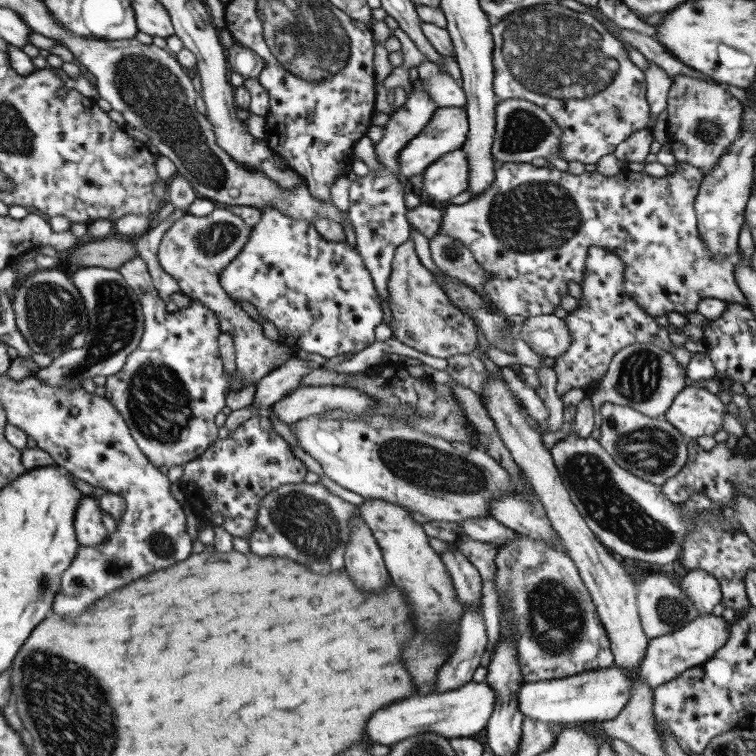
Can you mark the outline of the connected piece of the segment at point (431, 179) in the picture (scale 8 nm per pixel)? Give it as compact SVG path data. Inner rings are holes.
M464 150L448 152L424 169L422 192L431 200L450 201L454 196L468 190L470 166Z

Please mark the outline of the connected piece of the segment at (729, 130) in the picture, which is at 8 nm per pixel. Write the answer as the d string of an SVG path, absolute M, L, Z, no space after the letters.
M682 74L671 77L666 109L666 136L673 146L678 165L686 162L704 173L712 172L718 166L720 156L724 156L728 146L732 146L742 134L743 105L717 82L706 82Z

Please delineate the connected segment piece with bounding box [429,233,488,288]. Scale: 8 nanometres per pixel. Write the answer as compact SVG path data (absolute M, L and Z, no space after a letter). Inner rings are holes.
M438 233L429 239L429 246L434 264L449 277L473 288L484 285L488 279L488 274L476 262L471 249L462 241L446 233Z

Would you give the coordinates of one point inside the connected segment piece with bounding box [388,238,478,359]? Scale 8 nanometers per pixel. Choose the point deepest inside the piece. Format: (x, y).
(423, 317)

